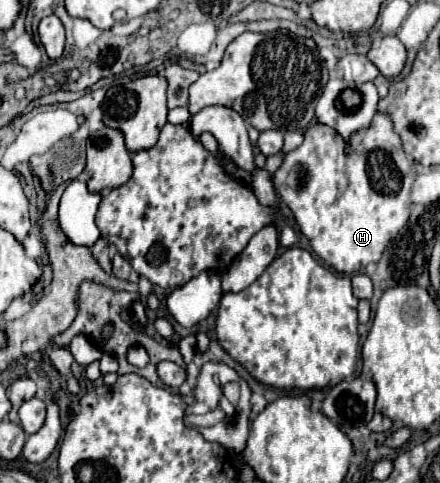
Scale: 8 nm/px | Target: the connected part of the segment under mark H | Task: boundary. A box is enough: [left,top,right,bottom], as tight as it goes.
[273,112,415,274]

